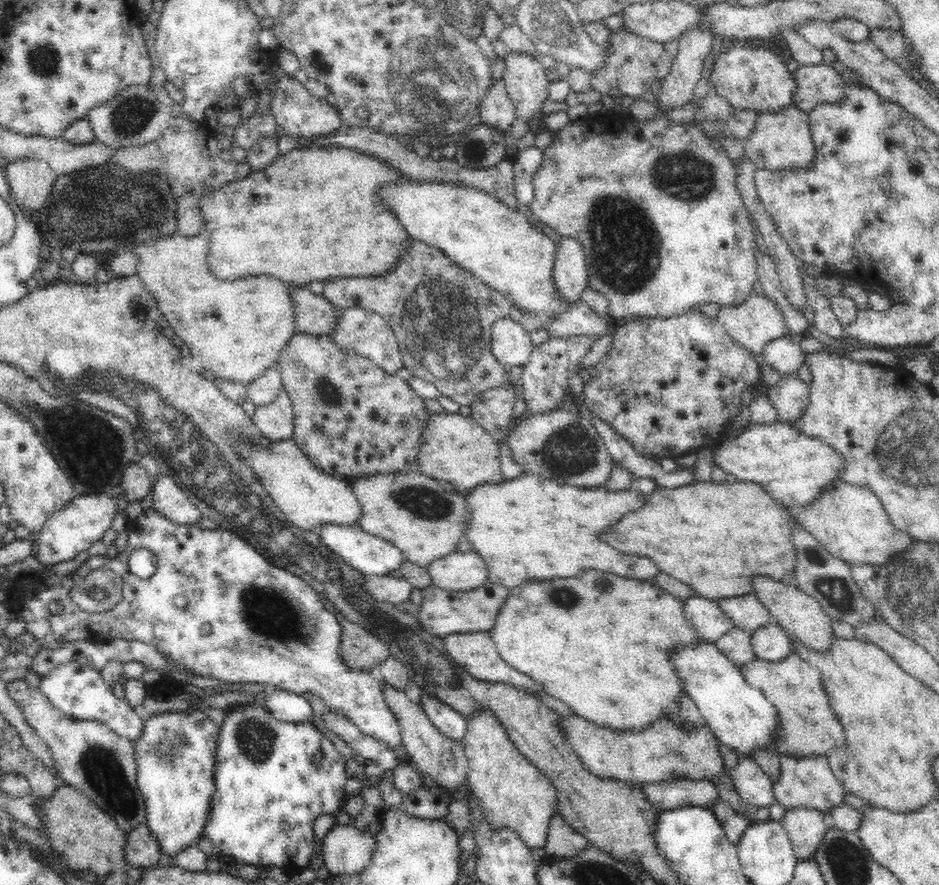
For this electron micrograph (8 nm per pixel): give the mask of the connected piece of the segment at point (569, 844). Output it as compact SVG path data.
M556 814L551 818L545 846L545 856L549 860L553 858L570 858L590 846L591 844L586 842L586 839L581 834L578 834L571 826L565 823L560 814Z

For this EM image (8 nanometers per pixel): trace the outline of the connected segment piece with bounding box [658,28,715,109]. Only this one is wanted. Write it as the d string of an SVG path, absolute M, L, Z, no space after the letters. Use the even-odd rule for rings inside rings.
M692 28L678 40L676 61L662 82L658 98L662 109L683 109L693 100L694 87L701 79L703 65L710 54L714 38L709 28Z

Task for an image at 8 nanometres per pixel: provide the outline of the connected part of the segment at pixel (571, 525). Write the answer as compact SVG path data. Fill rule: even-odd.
M522 473L498 484L479 484L466 497L472 520L463 537L472 545L472 551L486 560L487 568L491 569L489 582L510 590L536 580L580 576L588 571L584 568L638 581L650 581L659 575L652 560L622 554L598 540L598 534L618 524L626 512L647 503L647 495L633 485L617 491L603 487L583 489Z

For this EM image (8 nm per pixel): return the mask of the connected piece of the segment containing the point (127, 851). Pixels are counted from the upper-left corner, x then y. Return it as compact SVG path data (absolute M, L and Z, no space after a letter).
M146 824L127 831L127 846L123 848L123 853L130 866L140 868L156 866L162 855L158 841Z

